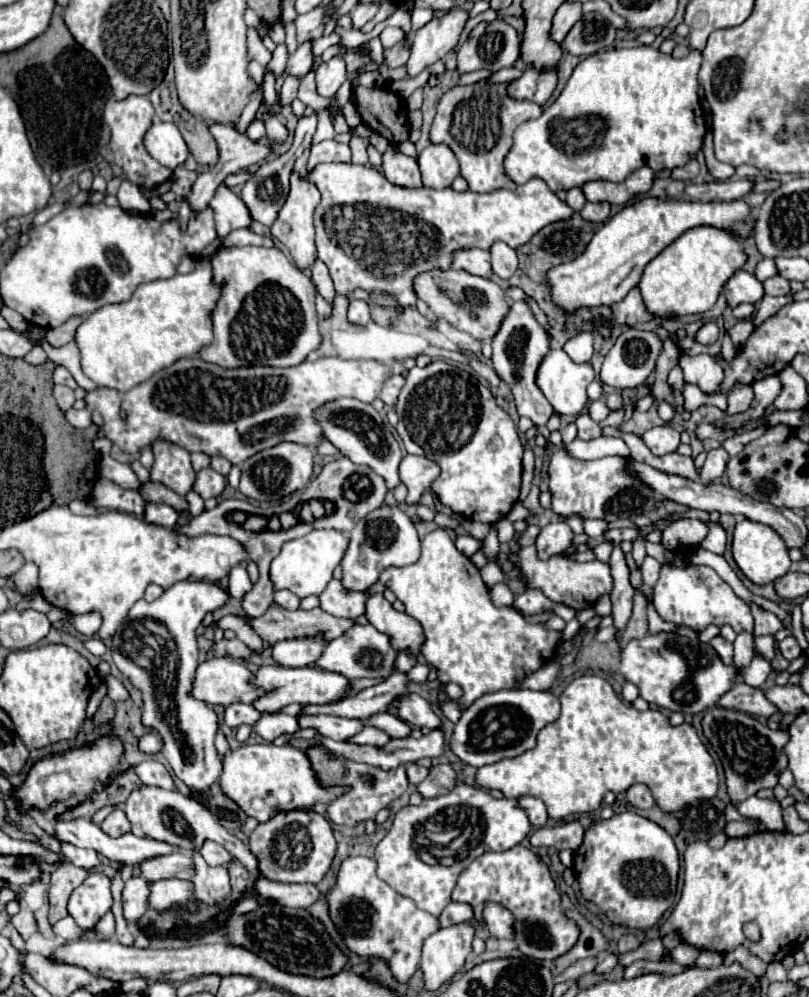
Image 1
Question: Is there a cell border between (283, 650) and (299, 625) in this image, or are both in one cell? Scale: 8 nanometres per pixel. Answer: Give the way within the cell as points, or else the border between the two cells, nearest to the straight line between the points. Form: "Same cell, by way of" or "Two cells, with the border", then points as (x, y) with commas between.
Two cells, with the border (273, 646), (276, 643), (278, 643), (278, 641), (285, 641), (286, 639), (293, 638), (319, 636), (319, 634), (323, 634), (323, 636), (328, 641)

